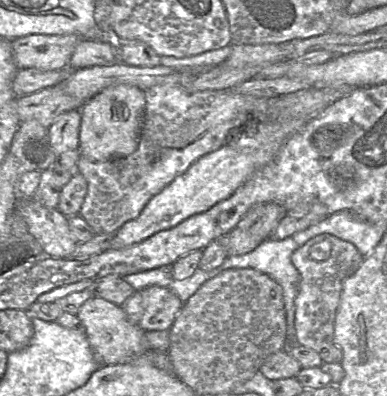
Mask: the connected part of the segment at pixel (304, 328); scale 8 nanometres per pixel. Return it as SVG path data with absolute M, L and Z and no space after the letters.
M321 234L299 246L291 261L300 275L295 299L297 343L315 350L323 363L341 363L342 350L334 344L334 325L344 282L360 267L364 256L351 242L331 234Z

